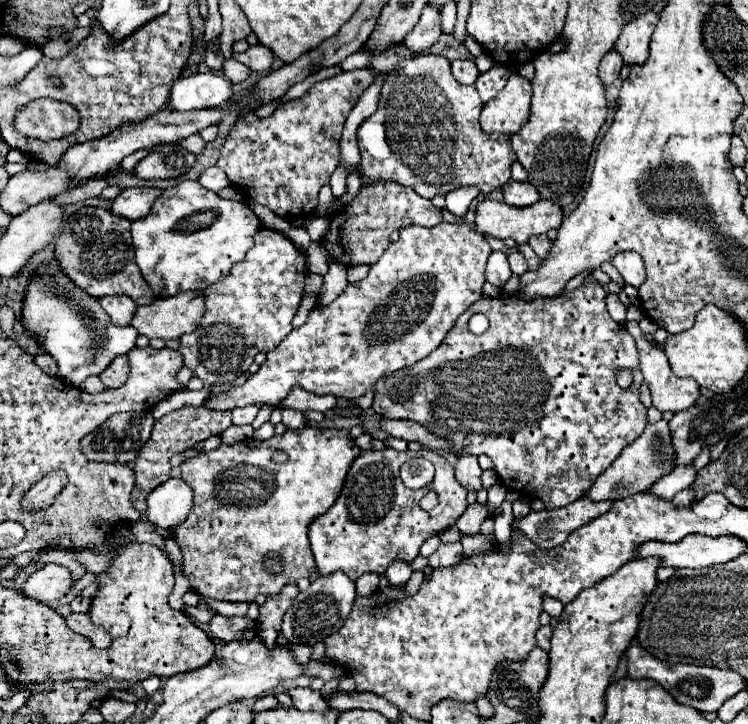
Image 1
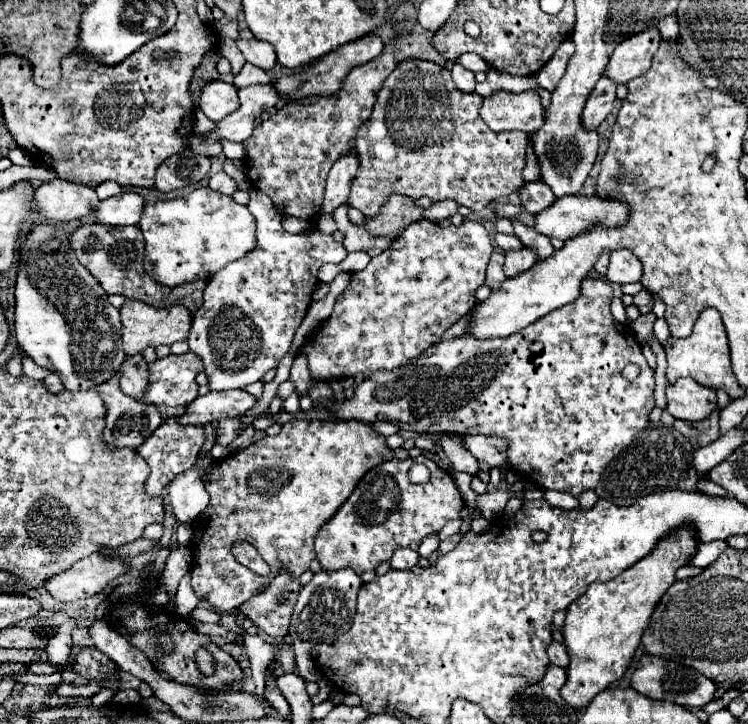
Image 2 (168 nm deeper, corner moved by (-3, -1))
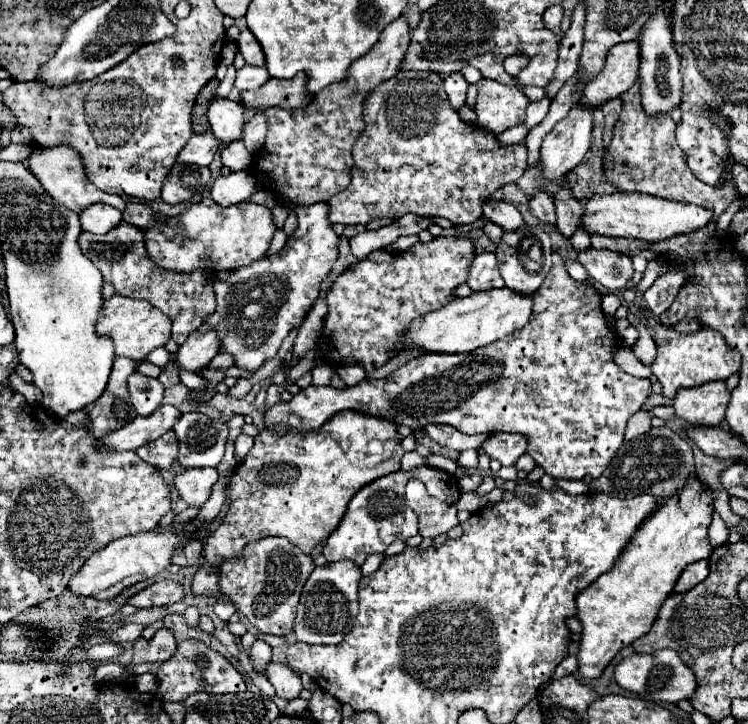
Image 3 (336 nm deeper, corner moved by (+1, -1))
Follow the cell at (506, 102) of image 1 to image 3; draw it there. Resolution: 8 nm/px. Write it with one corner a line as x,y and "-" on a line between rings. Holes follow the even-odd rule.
481,79
477,87
479,93
475,99
475,113
479,127
503,133
505,129
525,123
529,99
517,87
499,85
497,81
487,79

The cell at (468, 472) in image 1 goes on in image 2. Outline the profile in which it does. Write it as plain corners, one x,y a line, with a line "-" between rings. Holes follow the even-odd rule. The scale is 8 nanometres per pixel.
441,435
441,447
447,455
447,459
453,463
455,471
465,471
469,475
477,473
477,461
475,457
471,457
471,453
465,449
463,445
463,437
461,435

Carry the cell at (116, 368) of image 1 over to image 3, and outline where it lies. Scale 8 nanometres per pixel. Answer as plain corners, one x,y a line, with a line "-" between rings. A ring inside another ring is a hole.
135,371
127,379
127,385
129,385
129,393
131,393
131,403
139,415
151,415
161,405
165,387
161,385
159,379
147,377
147,375
141,375
139,371

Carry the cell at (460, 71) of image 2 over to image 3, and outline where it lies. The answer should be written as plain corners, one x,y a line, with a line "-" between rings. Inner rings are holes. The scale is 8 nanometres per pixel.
451,73
445,79
445,91
449,95
449,101
455,109
459,109
465,103
465,95
467,95
467,81
461,73

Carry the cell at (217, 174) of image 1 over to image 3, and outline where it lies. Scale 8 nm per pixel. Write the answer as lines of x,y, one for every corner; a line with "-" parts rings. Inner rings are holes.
237,171
229,173
227,177
217,177
213,181
211,199
221,207
229,207
247,201
255,191
257,191
255,175
251,175
249,171

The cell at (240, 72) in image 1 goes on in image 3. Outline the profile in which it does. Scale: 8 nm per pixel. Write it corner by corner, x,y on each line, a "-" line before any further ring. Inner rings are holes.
245,65
237,71
234,86
239,91
247,91
247,89
257,89
261,87
263,83
267,83
269,79
269,73
265,67
251,67
251,65

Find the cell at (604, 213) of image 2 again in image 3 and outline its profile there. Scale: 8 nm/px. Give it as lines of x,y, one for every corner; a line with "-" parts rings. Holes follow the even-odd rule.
605,193
593,195
583,205
581,225
589,235
607,235
607,237
635,237
643,241
663,241
679,233
691,233
705,227
711,221
713,213
695,205
681,205
647,193

